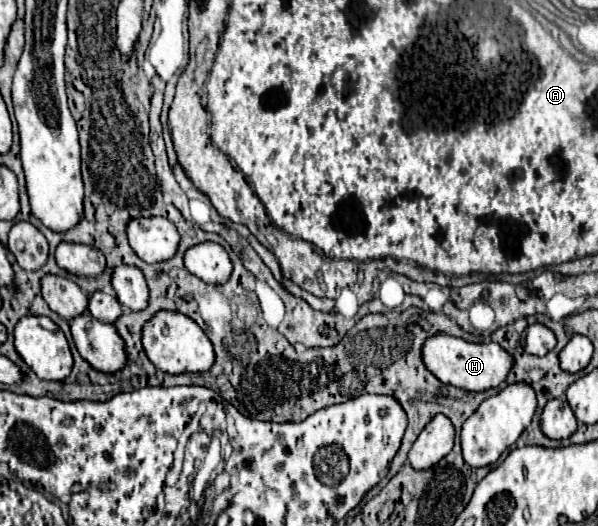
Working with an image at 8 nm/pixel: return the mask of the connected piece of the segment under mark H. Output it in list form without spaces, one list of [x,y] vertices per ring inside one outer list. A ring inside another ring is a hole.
[[[436,334],[424,340],[422,344],[422,362],[424,366],[444,384],[452,384],[470,392],[482,392],[498,388],[512,370],[512,356],[496,342],[474,344],[450,334]]]

